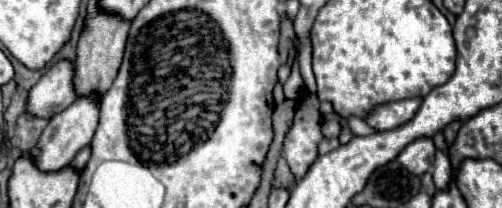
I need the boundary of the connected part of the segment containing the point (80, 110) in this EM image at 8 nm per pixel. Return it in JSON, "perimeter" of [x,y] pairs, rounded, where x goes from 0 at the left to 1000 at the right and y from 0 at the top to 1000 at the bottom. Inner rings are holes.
{"perimeter":[[[195,452],[195,471],[151,471],[143,510],[135,510],[127,538],[100,567],[72,712],[64,721],[64,750],[72,760],[72,788],[80,817],[96,827],[96,817],[120,817],[120,808],[135,798],[147,769],[147,750],[155,740],[155,721],[183,683],[183,654],[195,606],[199,481],[203,481],[199,452]]]}

